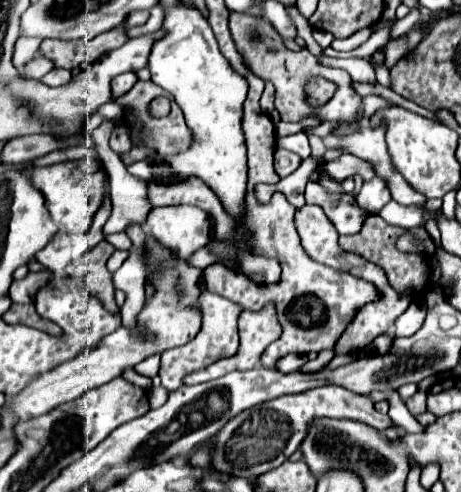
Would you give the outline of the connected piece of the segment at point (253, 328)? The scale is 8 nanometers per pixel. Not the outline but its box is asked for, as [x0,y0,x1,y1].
[185,304,281,384]

